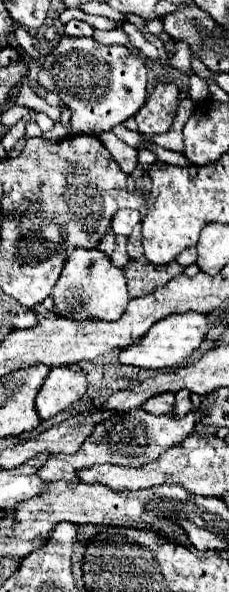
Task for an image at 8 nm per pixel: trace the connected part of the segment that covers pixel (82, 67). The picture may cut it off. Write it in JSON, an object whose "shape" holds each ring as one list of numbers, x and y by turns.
{"shape":[[61,36,57,46,45,56,37,82,45,92,59,94,61,102,71,110,71,124,79,134,111,130,135,116,147,100,147,70,143,60,127,46,105,46,95,38]]}

